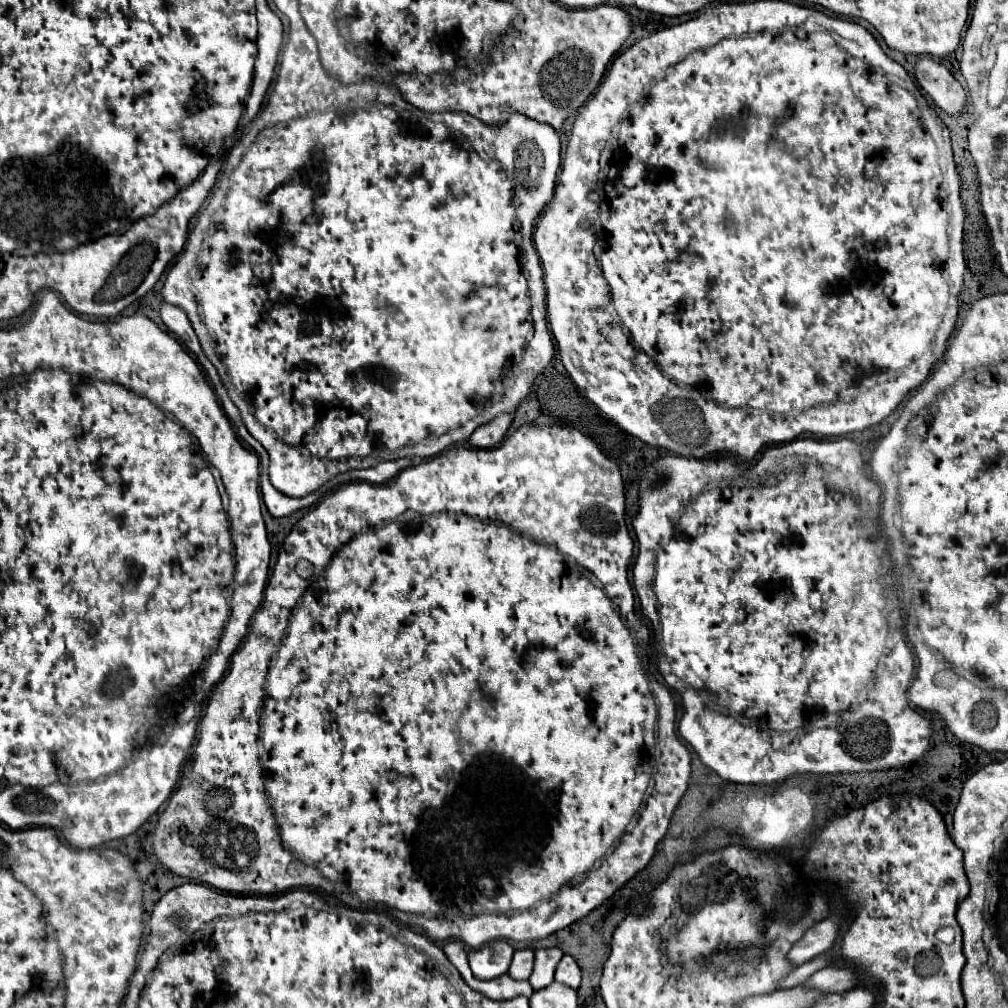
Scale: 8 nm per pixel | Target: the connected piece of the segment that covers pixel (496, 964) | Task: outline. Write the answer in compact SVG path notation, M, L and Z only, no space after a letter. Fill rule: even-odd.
M492 941L468 953L470 969L478 979L496 979L508 971L514 949L506 941Z

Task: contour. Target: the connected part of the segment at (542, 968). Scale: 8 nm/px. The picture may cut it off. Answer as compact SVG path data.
M552 947L552 949L536 949L536 957L534 957L534 971L530 975L530 985L534 989L542 989L546 985L550 985L554 981L554 971L556 971L556 963L562 959L562 949L560 947Z

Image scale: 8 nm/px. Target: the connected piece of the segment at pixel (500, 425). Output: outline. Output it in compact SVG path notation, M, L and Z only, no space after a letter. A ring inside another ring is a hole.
M512 413L498 415L492 423L478 427L478 429L468 437L468 443L470 443L472 447L478 447L478 449L496 447L496 445L502 441L502 437L504 437L508 425L512 423L512 417L514 417Z

